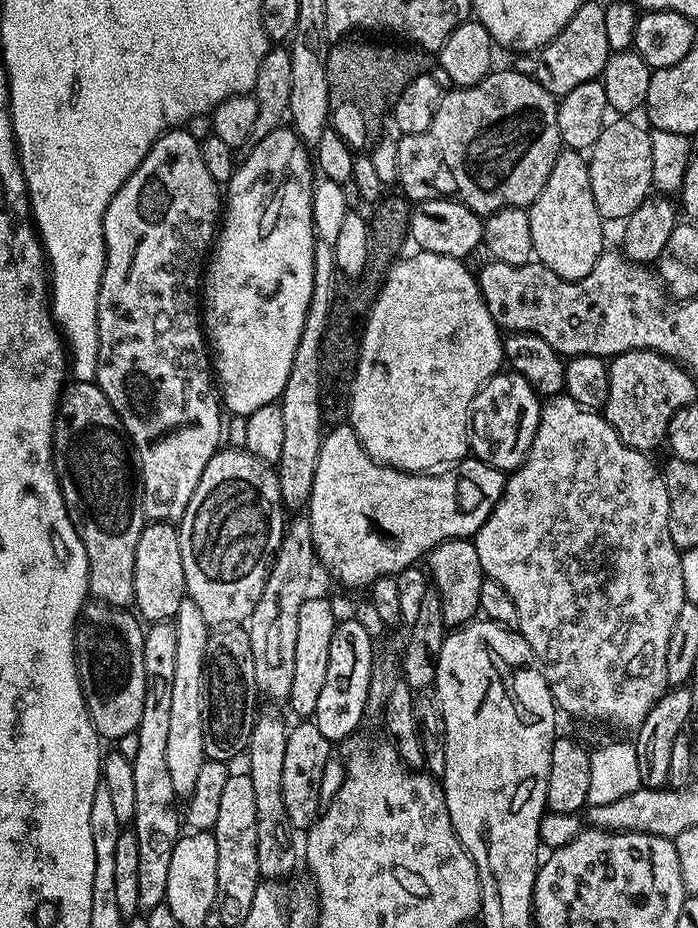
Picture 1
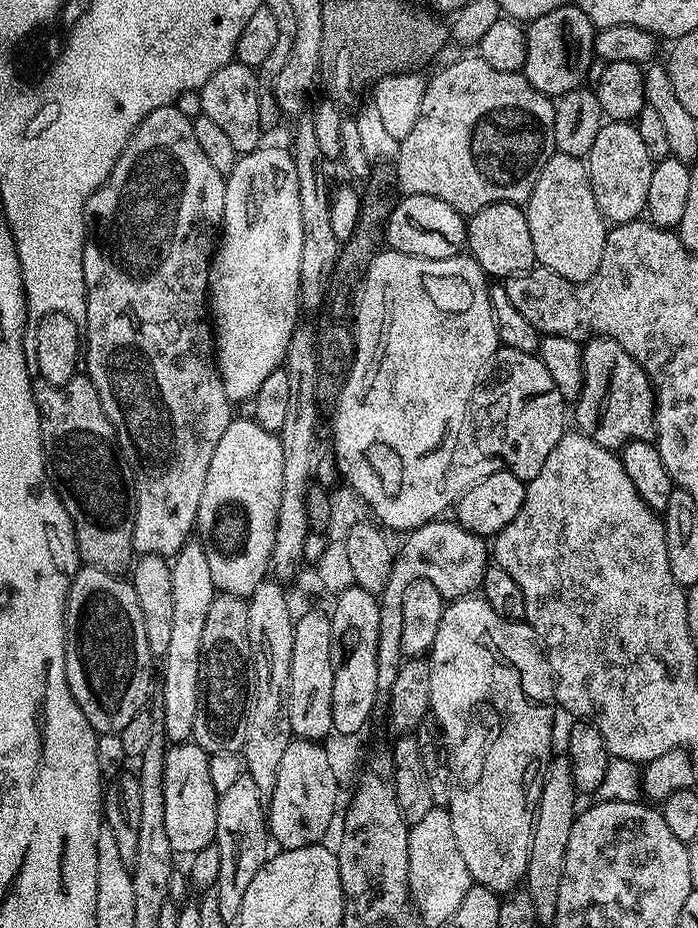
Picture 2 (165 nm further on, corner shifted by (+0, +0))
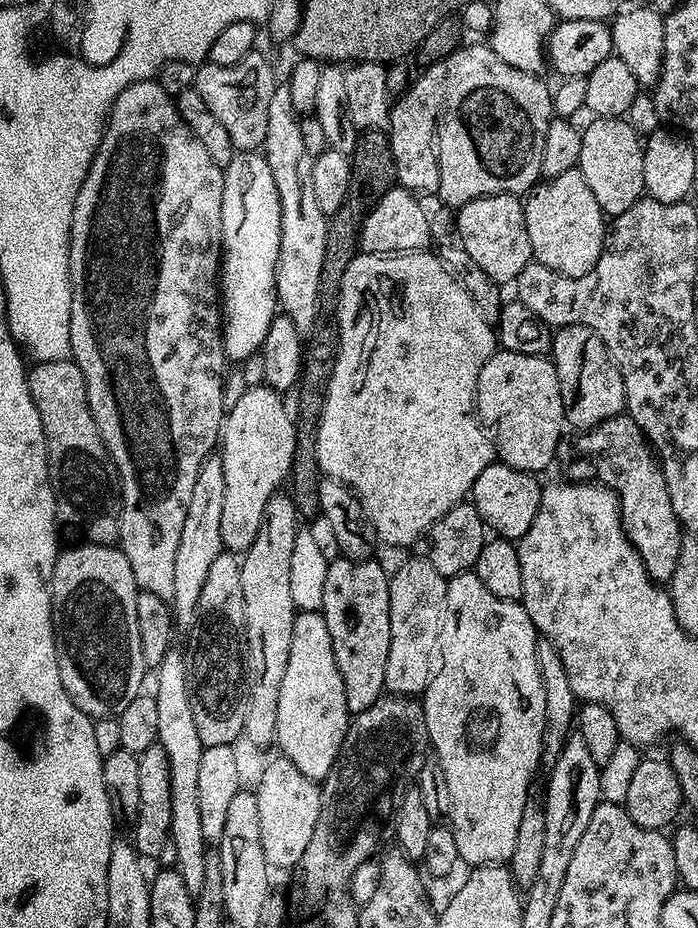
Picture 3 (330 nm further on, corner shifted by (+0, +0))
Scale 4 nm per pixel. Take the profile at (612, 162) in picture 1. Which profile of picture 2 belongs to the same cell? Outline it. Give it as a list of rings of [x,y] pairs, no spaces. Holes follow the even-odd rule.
[[[613,120],[601,124],[586,163],[594,202],[598,202],[598,210],[609,225],[625,224],[645,215],[654,161],[646,154],[646,145],[642,143],[642,134],[638,134],[635,123]]]

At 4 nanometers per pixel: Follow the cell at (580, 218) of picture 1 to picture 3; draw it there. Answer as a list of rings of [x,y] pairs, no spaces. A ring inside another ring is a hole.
[[[579,167],[537,183],[527,193],[523,206],[526,234],[530,234],[535,263],[563,276],[585,276],[594,270],[604,252],[606,217],[590,186],[586,186],[586,178],[582,178]]]

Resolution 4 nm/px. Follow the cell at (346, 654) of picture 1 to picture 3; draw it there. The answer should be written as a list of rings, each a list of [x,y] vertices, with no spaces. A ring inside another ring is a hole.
[[[337,558],[331,561],[326,570],[326,584],[320,611],[326,618],[326,630],[330,630],[330,642],[334,646],[334,658],[342,674],[346,690],[346,706],[349,713],[355,714],[374,706],[374,702],[385,695],[386,658],[390,654],[390,590],[389,573],[384,572],[376,558],[347,560]]]

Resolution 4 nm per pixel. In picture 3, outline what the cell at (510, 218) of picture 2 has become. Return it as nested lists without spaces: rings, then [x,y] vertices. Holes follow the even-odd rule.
[[[498,194],[474,198],[459,205],[456,232],[460,235],[459,247],[474,258],[475,264],[497,284],[515,281],[528,264],[533,263],[530,234],[526,234],[526,214],[521,197],[516,194]]]

